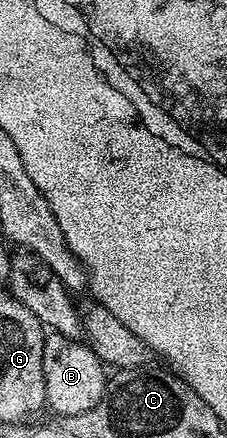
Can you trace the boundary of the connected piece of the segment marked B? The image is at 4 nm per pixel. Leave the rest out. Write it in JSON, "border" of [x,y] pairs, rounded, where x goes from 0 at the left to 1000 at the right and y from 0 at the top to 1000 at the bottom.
{"border":[[[220,758],[189,783],[189,874],[198,877],[198,922],[251,941],[256,954],[313,947],[366,947],[366,938],[401,938],[419,920],[467,913],[471,842],[388,783],[357,774],[295,774],[278,765]]]}

